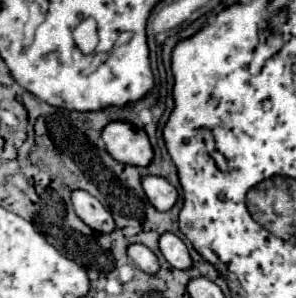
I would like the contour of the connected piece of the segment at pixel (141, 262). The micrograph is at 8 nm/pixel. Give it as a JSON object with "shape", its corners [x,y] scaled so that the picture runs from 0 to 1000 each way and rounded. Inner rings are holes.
{"shape":[[[449,819],[449,826],[436,826],[429,859],[443,866],[443,879],[449,879],[463,899],[476,899],[476,906],[497,913],[497,919],[524,919],[524,913],[537,906],[530,859],[524,859],[497,826]]]}

